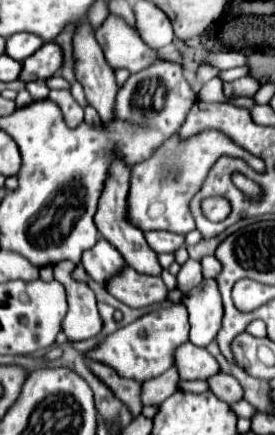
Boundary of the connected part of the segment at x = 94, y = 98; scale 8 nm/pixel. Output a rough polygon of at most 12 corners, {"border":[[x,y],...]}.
{"border":[[89,23],[77,27],[75,77],[107,125],[119,91]]}

